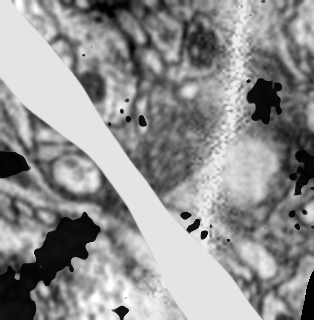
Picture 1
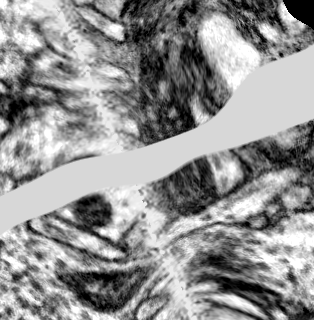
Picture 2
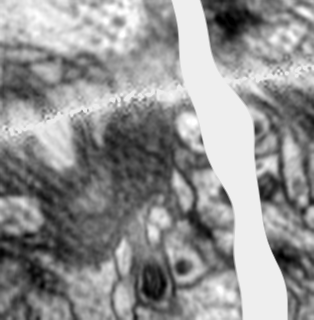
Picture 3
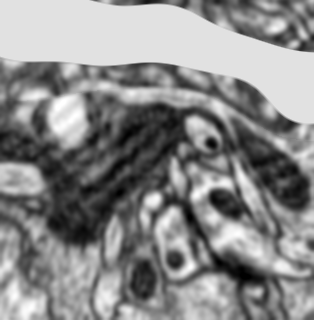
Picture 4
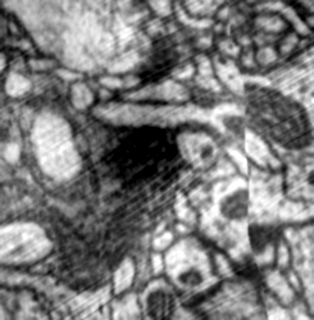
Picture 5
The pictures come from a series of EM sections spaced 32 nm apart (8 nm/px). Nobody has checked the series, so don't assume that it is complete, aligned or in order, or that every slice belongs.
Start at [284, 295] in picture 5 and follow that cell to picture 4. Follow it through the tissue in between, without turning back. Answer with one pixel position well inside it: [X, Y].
[257, 314]

